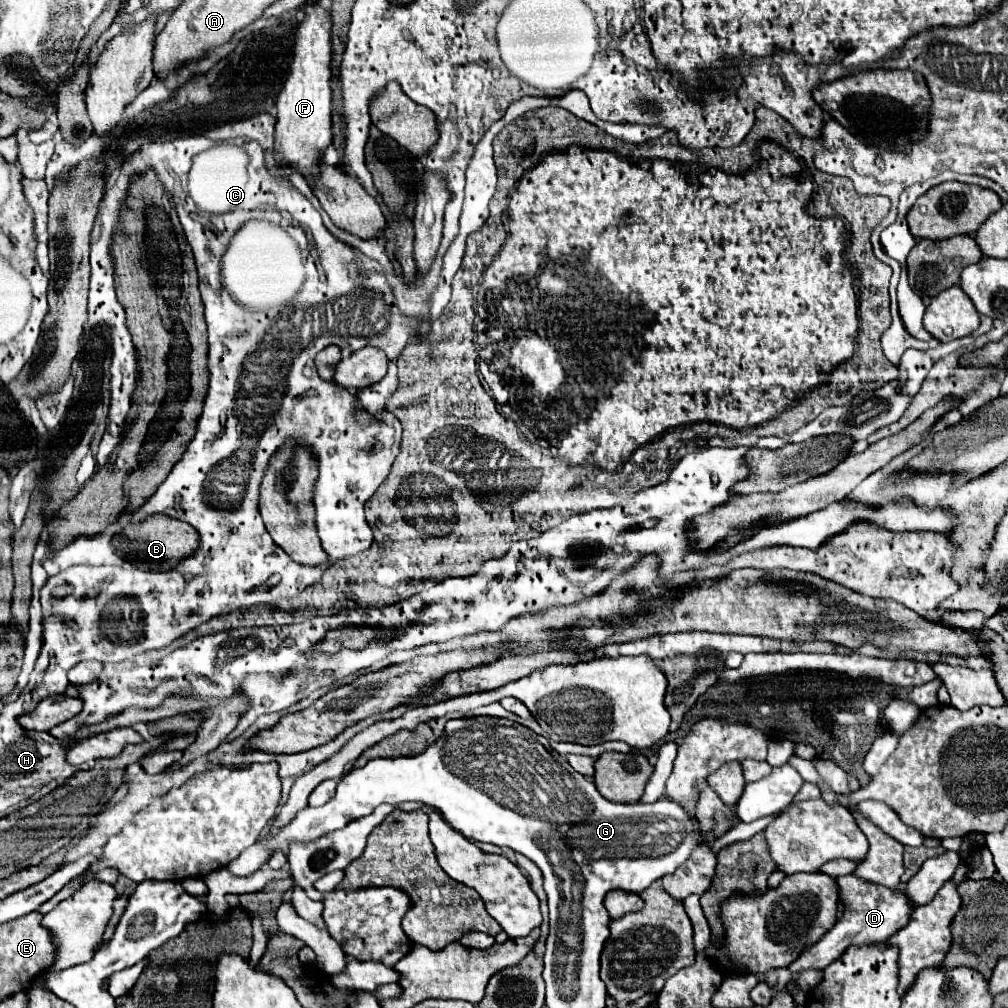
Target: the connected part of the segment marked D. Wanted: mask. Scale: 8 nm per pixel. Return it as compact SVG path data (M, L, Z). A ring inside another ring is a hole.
M849 874L845 878L837 878L837 884L841 886L843 900L847 900L841 920L837 920L837 924L827 934L823 934L823 938L819 942L805 948L799 954L799 958L787 966L787 970L791 974L799 974L801 970L823 970L839 954L843 954L843 950L851 944L885 942L891 934L895 934L897 930L907 926L911 912L915 908L903 890L899 890L899 888L891 890L887 886L879 886L879 884L873 884L869 880L857 878L855 874Z

